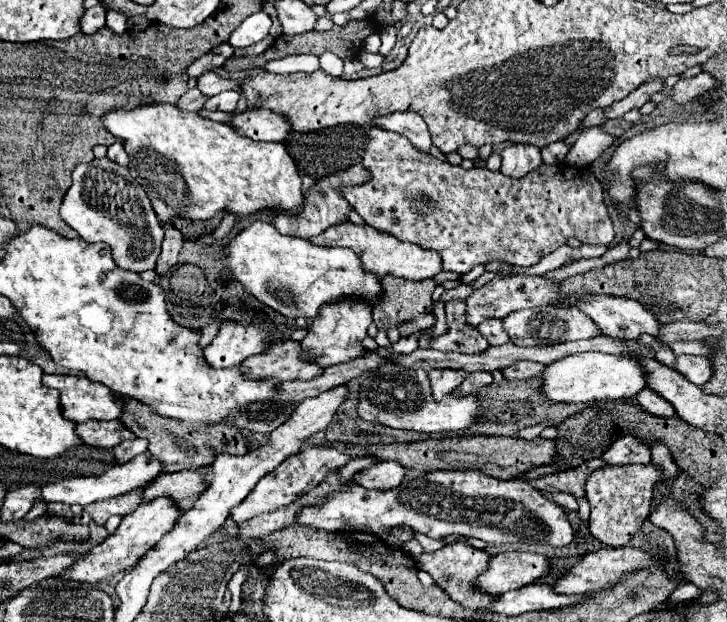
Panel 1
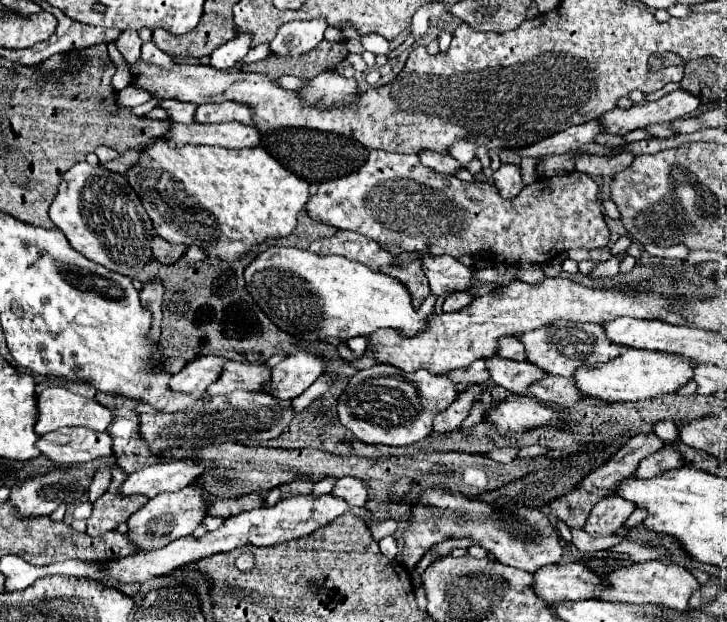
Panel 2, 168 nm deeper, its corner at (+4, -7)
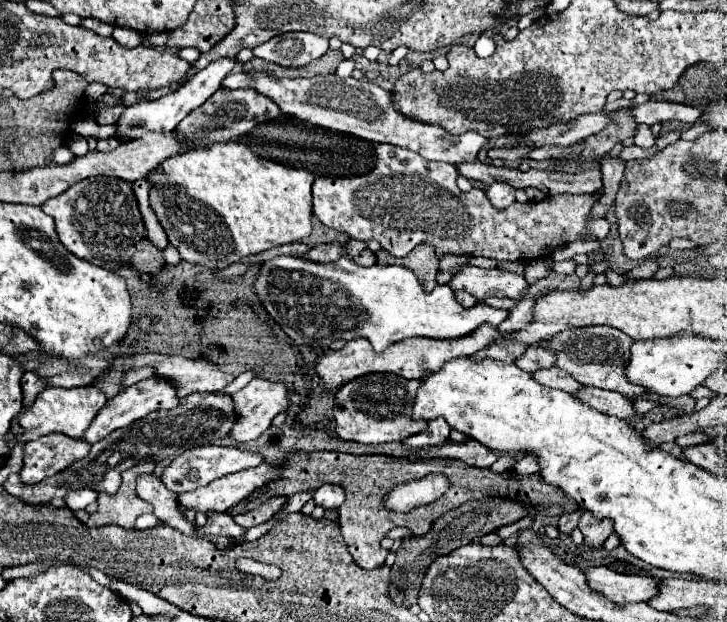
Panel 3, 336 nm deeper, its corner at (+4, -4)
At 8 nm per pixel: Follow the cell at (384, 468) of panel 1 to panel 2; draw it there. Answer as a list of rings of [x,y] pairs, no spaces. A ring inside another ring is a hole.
[[[341,477],[337,481],[333,493],[347,499],[347,503],[353,507],[363,507],[369,501],[367,483],[363,479],[355,479],[355,477]]]

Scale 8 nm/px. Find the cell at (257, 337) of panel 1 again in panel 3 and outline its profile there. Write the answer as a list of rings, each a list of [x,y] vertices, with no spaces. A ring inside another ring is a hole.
[[[159,378],[141,380],[141,382],[137,382],[135,386],[129,386],[129,388],[125,388],[123,392],[119,392],[119,396],[107,400],[107,404],[101,408],[103,412],[99,412],[99,414],[95,416],[95,420],[91,422],[91,426],[83,432],[81,440],[87,442],[87,444],[95,444],[95,442],[103,440],[107,434],[111,434],[113,430],[123,428],[123,426],[127,426],[127,424],[131,424],[131,422],[135,422],[135,420],[141,420],[143,416],[147,416],[149,412],[155,412],[155,410],[159,410],[159,408],[165,408],[165,410],[175,408],[175,404],[179,404],[179,398],[175,396],[173,384],[167,384],[167,382],[159,380]]]

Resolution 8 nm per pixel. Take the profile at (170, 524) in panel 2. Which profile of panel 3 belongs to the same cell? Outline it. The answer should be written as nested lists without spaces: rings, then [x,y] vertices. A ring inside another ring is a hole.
[[[263,462],[261,466],[255,466],[251,470],[233,472],[231,476],[223,476],[219,480],[213,480],[211,484],[197,488],[195,492],[185,492],[185,496],[179,496],[179,508],[183,512],[195,510],[195,512],[227,512],[229,508],[237,506],[241,500],[245,500],[251,492],[263,488],[265,484],[279,480],[283,474],[279,466]]]

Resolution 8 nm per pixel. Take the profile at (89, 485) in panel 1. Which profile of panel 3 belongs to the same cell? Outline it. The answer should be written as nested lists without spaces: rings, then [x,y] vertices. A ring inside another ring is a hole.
[[[199,446],[199,448],[187,450],[181,456],[177,456],[175,460],[171,460],[171,464],[165,468],[161,480],[167,486],[167,490],[171,490],[175,494],[183,494],[183,492],[195,490],[199,486],[207,486],[209,482],[213,482],[221,476],[259,466],[261,462],[265,462],[265,458],[257,452],[249,452],[249,450],[241,450],[241,448],[225,448],[225,446]]]

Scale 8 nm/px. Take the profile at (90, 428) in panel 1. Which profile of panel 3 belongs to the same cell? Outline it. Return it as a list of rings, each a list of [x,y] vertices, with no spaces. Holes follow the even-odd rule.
[[[59,434],[27,442],[23,448],[23,466],[19,470],[19,480],[23,484],[39,484],[43,478],[53,476],[69,468],[73,462],[85,458],[89,450],[89,444]]]

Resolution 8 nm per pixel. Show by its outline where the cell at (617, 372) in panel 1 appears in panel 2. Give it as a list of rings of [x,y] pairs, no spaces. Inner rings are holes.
[[[633,349],[627,351],[607,363],[601,363],[599,367],[589,367],[581,365],[573,373],[575,387],[585,395],[593,399],[601,399],[605,403],[615,403],[615,401],[641,401],[641,399],[653,399],[657,395],[665,395],[671,391],[677,391],[681,385],[685,385],[693,377],[691,365],[673,359],[665,353],[657,351],[643,351],[643,349]]]

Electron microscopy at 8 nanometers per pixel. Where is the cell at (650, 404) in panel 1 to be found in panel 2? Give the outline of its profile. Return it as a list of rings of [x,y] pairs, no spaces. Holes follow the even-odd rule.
[[[657,421],[655,427],[653,427],[653,433],[663,439],[665,443],[673,443],[679,439],[679,429],[673,421]]]

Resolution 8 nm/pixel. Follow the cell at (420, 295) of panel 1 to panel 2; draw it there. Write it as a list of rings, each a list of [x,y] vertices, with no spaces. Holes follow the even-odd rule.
[[[411,263],[407,267],[381,267],[383,275],[389,275],[393,279],[397,279],[399,283],[405,285],[407,291],[411,291],[411,299],[415,309],[421,307],[421,303],[425,301],[425,297],[431,293],[431,289],[427,287],[427,279],[423,275],[423,269],[419,267],[419,263]]]

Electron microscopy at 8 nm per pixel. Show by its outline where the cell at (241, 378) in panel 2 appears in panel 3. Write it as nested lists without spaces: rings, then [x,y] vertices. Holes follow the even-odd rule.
[[[131,354],[131,356],[115,356],[111,358],[111,366],[123,366],[123,368],[143,368],[149,366],[155,370],[155,376],[165,380],[165,382],[173,382],[175,384],[175,392],[179,398],[191,394],[191,392],[213,392],[213,390],[221,390],[225,388],[233,376],[223,374],[217,364],[207,362],[207,360],[187,360],[183,356],[167,356],[167,354]]]

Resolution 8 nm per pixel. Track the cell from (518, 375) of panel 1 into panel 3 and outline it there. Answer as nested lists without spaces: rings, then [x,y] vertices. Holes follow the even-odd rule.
[[[581,386],[583,392],[575,394],[579,400],[593,404],[597,410],[623,418],[623,420],[641,420],[643,414],[637,414],[633,408],[633,402],[627,400],[625,396],[621,396],[619,392],[609,392],[609,390],[599,390],[599,388],[591,388],[591,386]]]

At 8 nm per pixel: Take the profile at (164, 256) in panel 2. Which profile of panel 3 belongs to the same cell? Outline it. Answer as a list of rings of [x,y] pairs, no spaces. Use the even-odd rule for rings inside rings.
[[[141,240],[137,244],[137,252],[131,258],[131,268],[137,270],[139,274],[155,274],[157,270],[163,268],[163,256],[161,250],[155,248],[149,240]]]

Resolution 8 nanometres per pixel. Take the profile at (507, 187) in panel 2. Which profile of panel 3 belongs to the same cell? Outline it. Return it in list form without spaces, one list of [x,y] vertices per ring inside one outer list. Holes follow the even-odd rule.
[[[503,182],[491,184],[485,194],[487,194],[491,206],[497,210],[503,210],[503,208],[511,206],[511,202],[515,202],[515,188],[511,188],[509,184],[503,184]]]

